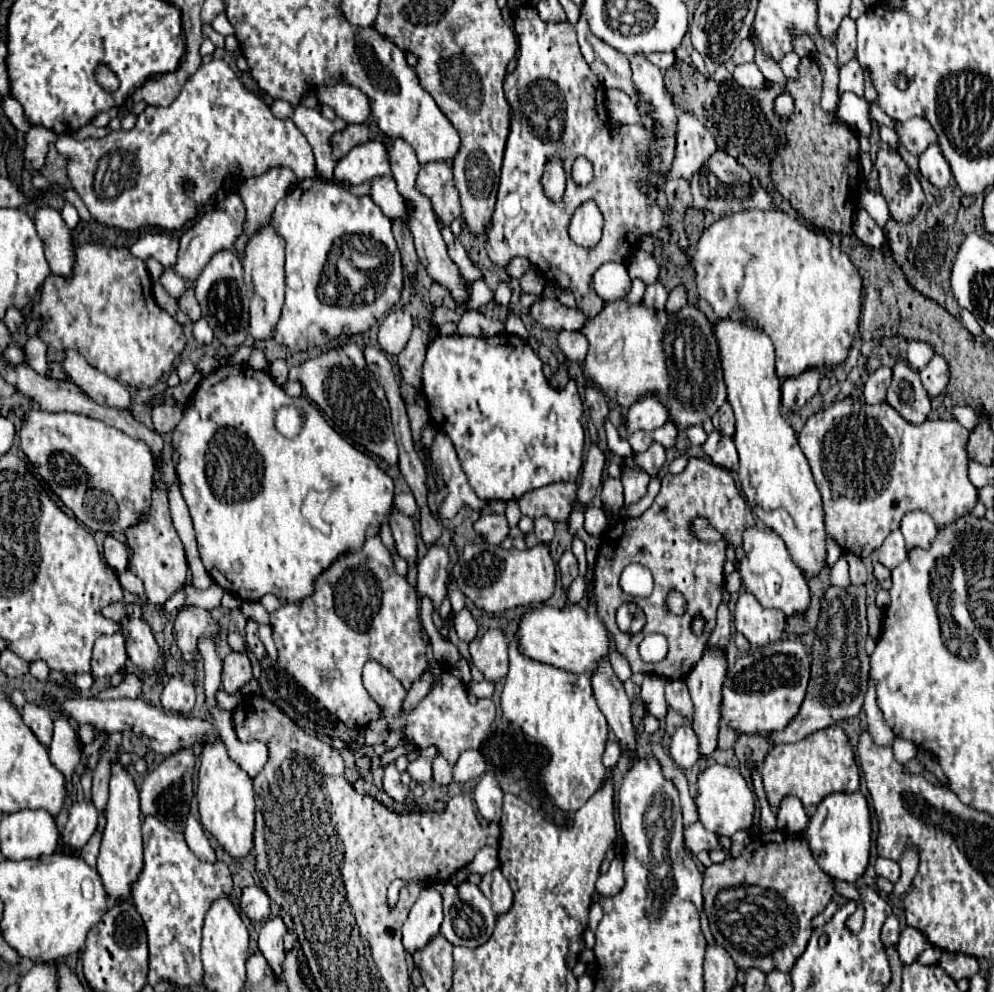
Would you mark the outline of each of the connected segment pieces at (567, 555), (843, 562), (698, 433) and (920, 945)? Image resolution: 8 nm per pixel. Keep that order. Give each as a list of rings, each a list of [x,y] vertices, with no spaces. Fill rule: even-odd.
[[[565,551],[559,559],[559,573],[561,573],[561,583],[567,589],[571,581],[577,577],[577,559],[571,551]]]
[[[845,553],[831,567],[829,579],[831,579],[833,587],[849,587],[851,585],[851,581],[849,581],[849,565],[847,565],[847,559],[845,559]]]
[[[701,425],[691,427],[691,429],[687,431],[687,437],[689,437],[689,441],[691,441],[693,445],[703,445],[703,443],[707,441],[707,433],[705,433],[705,429],[703,429]]]
[[[905,927],[901,931],[901,939],[897,943],[897,951],[899,951],[901,961],[907,965],[907,963],[913,963],[929,945],[931,943],[927,941],[927,937],[921,931],[917,931],[913,927]]]

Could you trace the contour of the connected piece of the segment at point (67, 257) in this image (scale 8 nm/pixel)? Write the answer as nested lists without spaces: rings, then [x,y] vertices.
[[[37,207],[33,221],[39,237],[43,239],[45,257],[49,261],[51,273],[71,275],[71,263],[73,263],[71,231],[63,223],[59,211],[53,207]]]

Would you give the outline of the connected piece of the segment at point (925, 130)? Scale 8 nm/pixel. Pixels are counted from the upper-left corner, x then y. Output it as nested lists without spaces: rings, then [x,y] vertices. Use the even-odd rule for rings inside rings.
[[[923,117],[909,119],[907,123],[897,123],[897,135],[901,145],[913,155],[921,155],[931,143],[937,143],[935,129]]]

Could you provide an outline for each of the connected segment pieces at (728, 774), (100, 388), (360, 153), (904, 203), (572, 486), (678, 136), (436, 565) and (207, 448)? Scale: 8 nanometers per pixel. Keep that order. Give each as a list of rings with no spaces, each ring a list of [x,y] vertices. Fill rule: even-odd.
[[[711,765],[705,771],[697,775],[695,781],[695,805],[699,813],[699,821],[707,831],[719,833],[719,835],[735,835],[741,829],[749,829],[753,825],[753,813],[755,813],[755,797],[749,789],[747,781],[739,773],[737,767],[727,765]]]
[[[67,351],[63,369],[67,371],[69,381],[83,389],[95,403],[115,409],[127,409],[131,405],[131,395],[127,387],[117,379],[111,379],[109,375],[91,367],[77,351]]]
[[[369,139],[353,147],[335,167],[335,179],[343,179],[353,185],[371,181],[379,175],[391,175],[389,151],[383,139]]]
[[[879,149],[875,165],[879,169],[881,195],[889,205],[891,219],[899,223],[911,221],[921,207],[921,203],[917,203],[913,195],[925,195],[919,179],[909,173],[905,161],[893,149]]]
[[[551,483],[547,487],[529,491],[517,503],[521,513],[531,519],[547,515],[553,521],[567,521],[573,511],[575,495],[577,483]]]
[[[691,113],[677,115],[675,133],[675,159],[669,169],[671,179],[687,179],[707,163],[707,159],[717,151],[717,143],[711,131]]]
[[[431,545],[427,555],[417,563],[417,593],[433,601],[435,611],[439,611],[443,599],[447,597],[447,577],[449,577],[449,557],[441,545]]]
[[[223,365],[223,367],[215,369],[211,375],[207,375],[207,377],[201,379],[201,383],[199,383],[199,387],[197,387],[193,399],[191,399],[191,401],[187,403],[187,407],[185,407],[185,415],[183,415],[181,423],[179,423],[179,425],[175,427],[175,431],[173,431],[173,449],[179,453],[179,461],[177,461],[177,465],[175,465],[177,475],[179,475],[177,479],[179,479],[181,495],[183,495],[185,503],[187,503],[187,507],[189,507],[189,515],[191,515],[191,521],[193,521],[193,529],[195,529],[195,539],[197,539],[197,549],[199,549],[201,561],[203,561],[205,569],[209,571],[209,575],[213,577],[213,581],[215,581],[221,589],[225,589],[225,591],[237,595],[237,597],[243,599],[243,601],[259,601],[259,599],[261,599],[263,595],[267,595],[267,593],[275,595],[275,597],[281,599],[281,601],[301,601],[301,599],[305,599],[307,595],[311,595],[313,585],[315,585],[315,579],[317,579],[327,567],[331,567],[331,563],[333,563],[339,555],[361,551],[365,539],[371,537],[371,535],[379,535],[381,525],[387,523],[387,521],[389,521],[389,515],[391,515],[391,507],[393,507],[393,479],[391,479],[373,459],[369,459],[365,453],[361,453],[361,451],[357,451],[353,445],[349,445],[349,443],[321,417],[321,413],[319,413],[318,409],[313,407],[314,405],[311,403],[302,404],[302,406],[306,406],[306,408],[301,407],[301,411],[305,413],[306,420],[303,429],[301,429],[301,433],[299,433],[295,439],[285,439],[285,437],[275,429],[275,413],[277,413],[277,409],[281,409],[281,407],[285,407],[285,405],[293,405],[293,403],[295,403],[295,399],[289,397],[289,395],[271,379],[269,373],[265,373],[265,371],[255,371],[255,369],[251,369],[249,365],[231,365],[231,367],[229,367],[229,365]],[[255,451],[257,451],[257,455],[259,455],[259,459],[261,459],[261,465],[263,465],[263,477],[261,477],[259,487],[257,487],[257,461],[255,461]],[[311,493],[315,493],[315,495],[319,497],[319,501],[323,499],[323,495],[327,495],[325,501],[321,503],[321,505],[323,505],[321,515],[319,515],[321,519],[323,519],[323,511],[327,509],[327,505],[335,501],[335,515],[333,515],[333,519],[331,519],[331,521],[329,521],[329,519],[323,519],[323,523],[319,523],[319,527],[313,525],[311,519],[303,513],[303,505],[307,503],[307,499],[309,499]]]

